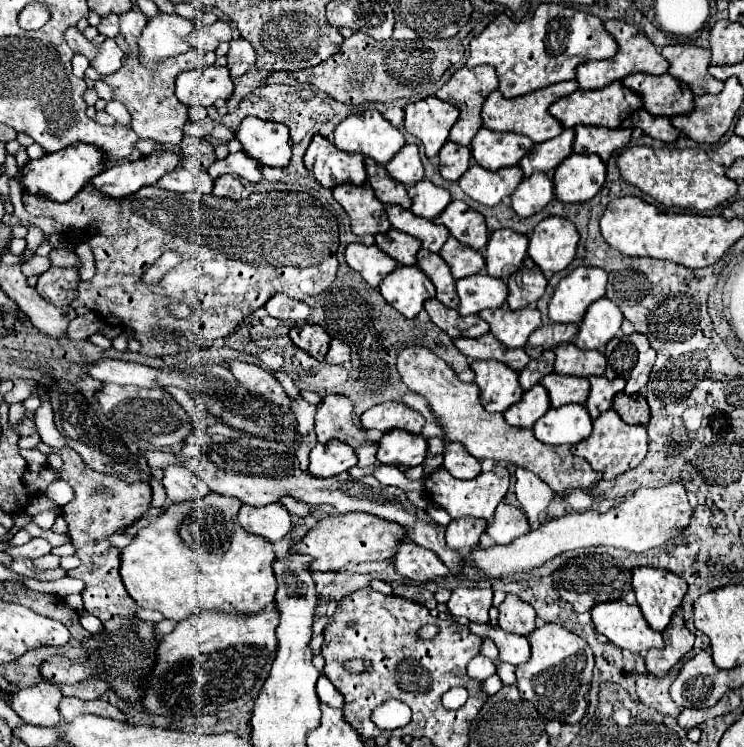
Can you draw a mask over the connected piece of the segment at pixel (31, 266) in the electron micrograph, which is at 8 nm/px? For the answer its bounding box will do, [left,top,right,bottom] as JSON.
[21,255,51,277]

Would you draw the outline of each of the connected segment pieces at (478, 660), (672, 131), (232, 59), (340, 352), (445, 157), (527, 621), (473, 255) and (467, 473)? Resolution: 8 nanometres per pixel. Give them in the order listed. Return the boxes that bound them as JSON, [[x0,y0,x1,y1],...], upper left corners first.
[[469,657,495,681],[633,109,679,143],[227,39,257,77],[324,339,351,365],[439,141,471,181],[499,595,535,637],[439,237,485,279],[443,443,481,479]]

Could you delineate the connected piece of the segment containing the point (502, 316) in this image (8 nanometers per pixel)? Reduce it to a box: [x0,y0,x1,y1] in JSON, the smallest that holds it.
[479,307,541,347]

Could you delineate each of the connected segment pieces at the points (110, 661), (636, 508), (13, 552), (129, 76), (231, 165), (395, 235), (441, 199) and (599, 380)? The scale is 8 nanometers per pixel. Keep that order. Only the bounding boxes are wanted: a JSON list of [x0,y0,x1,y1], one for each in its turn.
[[41,447,157,703],[471,483,693,579],[5,539,51,559],[103,11,203,143],[209,151,263,183],[375,229,421,265],[407,179,451,219],[585,377,625,419]]

